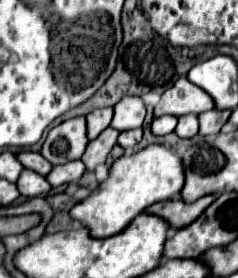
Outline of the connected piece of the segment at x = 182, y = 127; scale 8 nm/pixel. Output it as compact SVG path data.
M183 116L183 118L179 118L179 124L175 128L175 134L179 138L193 138L197 132L199 132L197 116Z

